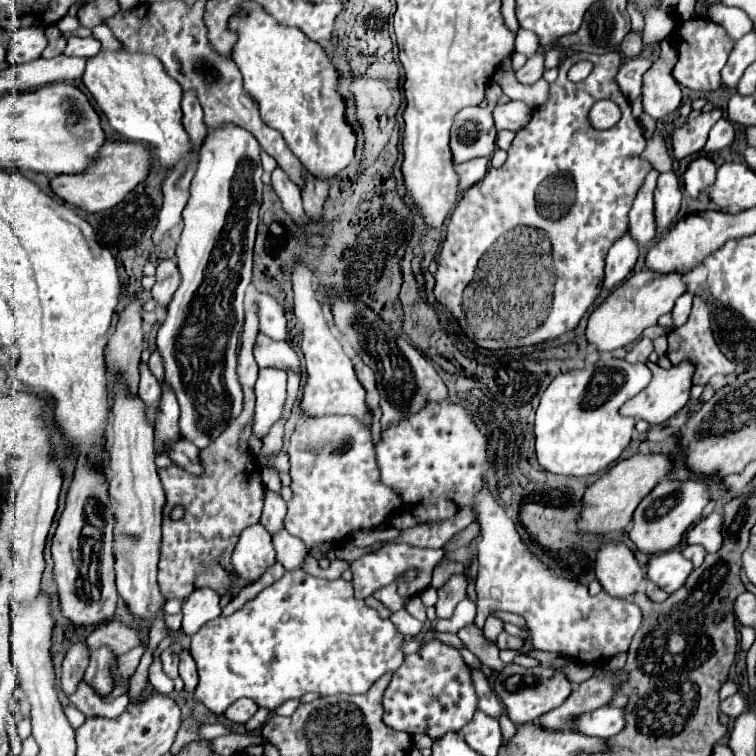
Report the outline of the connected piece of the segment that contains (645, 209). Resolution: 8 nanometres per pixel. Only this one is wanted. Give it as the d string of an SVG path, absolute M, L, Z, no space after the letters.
M652 170L636 200L634 200L634 206L630 210L630 236L634 236L638 248L644 248L646 244L650 244L654 240L654 234L656 234L656 224L654 224L654 202L652 202L652 194L654 194L654 188L656 188L656 178L658 178L658 170Z

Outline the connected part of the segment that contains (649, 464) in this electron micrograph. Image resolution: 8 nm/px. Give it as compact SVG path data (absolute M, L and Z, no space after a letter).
M634 454L632 458L620 460L614 468L610 468L586 490L582 498L582 514L578 522L580 532L604 536L610 532L626 530L642 498L646 498L654 490L654 486L672 472L672 466L674 460L668 458L666 454L646 454L646 456Z

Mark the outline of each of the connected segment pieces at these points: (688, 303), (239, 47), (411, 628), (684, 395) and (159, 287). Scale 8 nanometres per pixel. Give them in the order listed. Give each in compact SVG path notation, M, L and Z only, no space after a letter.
M686 292L684 296L680 296L680 298L676 300L676 306L674 306L674 310L672 310L674 328L676 328L676 326L682 326L682 324L688 320L690 310L692 310L692 298L694 298L694 294L692 294L692 292Z
M242 4L242 12L230 20L230 28L238 32L230 58L244 76L244 88L258 102L262 120L284 136L310 174L336 178L354 158L356 136L344 122L344 102L336 92L336 68L320 44L310 42L300 28L278 24L258 4Z
M406 608L394 612L394 614L390 616L390 620L392 620L394 626L398 626L398 630L402 632L402 636L406 636L406 638L418 636L420 630L422 630L422 626L424 626L424 624L418 622L414 616L410 616L410 614L406 612Z
M646 362L646 366L652 370L652 382L644 388L644 392L636 394L630 402L626 402L620 408L620 414L632 416L632 418L638 418L638 420L646 420L650 426L656 426L656 424L664 424L668 418L672 418L688 402L694 366L690 362L672 366L668 370L664 370L664 368L660 368L658 364L652 364L652 362Z
M164 260L156 268L156 284L152 288L152 298L156 300L158 306L168 306L172 300L172 294L176 292L178 284L181 282L181 275L174 260Z

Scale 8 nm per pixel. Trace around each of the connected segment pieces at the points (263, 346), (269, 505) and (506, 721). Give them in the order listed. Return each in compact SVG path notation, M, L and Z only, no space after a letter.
M258 332L258 340L254 342L254 358L256 358L260 368L272 366L272 368L280 368L280 370L296 370L296 372L300 372L298 356L288 346L288 342L270 340L262 332Z
M266 490L266 500L264 500L264 512L260 524L274 536L284 528L284 518L286 518L286 504L282 496Z
M505 713L500 716L498 722L503 735L503 745L506 745L509 740L515 735L517 730L516 725L512 723L512 721Z

